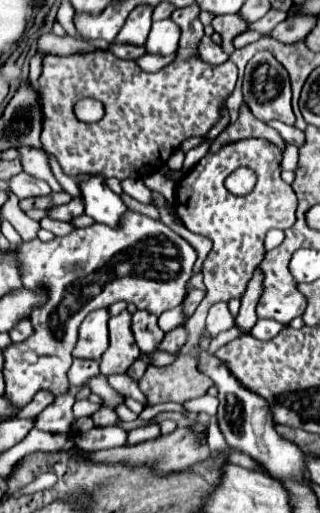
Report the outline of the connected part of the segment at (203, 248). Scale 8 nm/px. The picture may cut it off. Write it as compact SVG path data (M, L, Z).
M177 226L175 228L175 232L177 234L181 234L195 250L197 250L197 254L199 254L199 258L197 258L197 264L195 264L195 270L199 272L201 270L201 264L203 264L203 260L205 260L205 256L209 254L209 250L211 250L211 242L205 238L205 236L197 236L197 234L193 234L193 232L189 232L185 226Z

